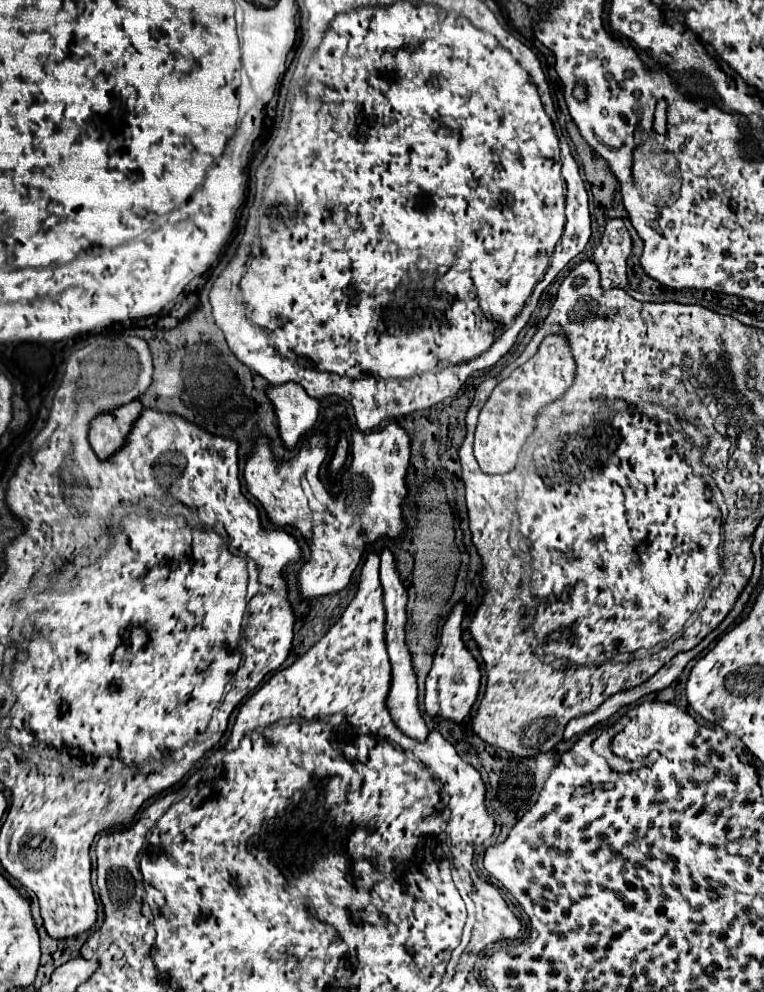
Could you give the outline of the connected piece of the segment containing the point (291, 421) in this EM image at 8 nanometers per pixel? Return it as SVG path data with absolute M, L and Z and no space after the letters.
M299 383L269 385L265 395L269 395L269 401L273 403L283 445L287 449L295 449L299 439L315 429L321 413L321 401L309 397Z

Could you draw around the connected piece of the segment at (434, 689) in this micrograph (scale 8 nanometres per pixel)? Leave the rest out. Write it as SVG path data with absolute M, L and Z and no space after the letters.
M463 603L455 605L451 611L447 623L443 625L443 637L441 645L435 651L433 667L427 675L425 683L425 711L431 717L449 719L455 723L463 723L463 719L469 715L481 687L481 671L475 657L469 653L461 639L461 619L463 619Z

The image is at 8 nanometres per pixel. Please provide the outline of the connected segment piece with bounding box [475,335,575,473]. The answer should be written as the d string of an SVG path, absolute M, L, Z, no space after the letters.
M547 335L537 353L507 379L497 383L479 413L475 431L475 459L483 473L507 473L517 465L519 453L533 435L537 415L545 405L557 401L575 379L575 361L565 335Z

